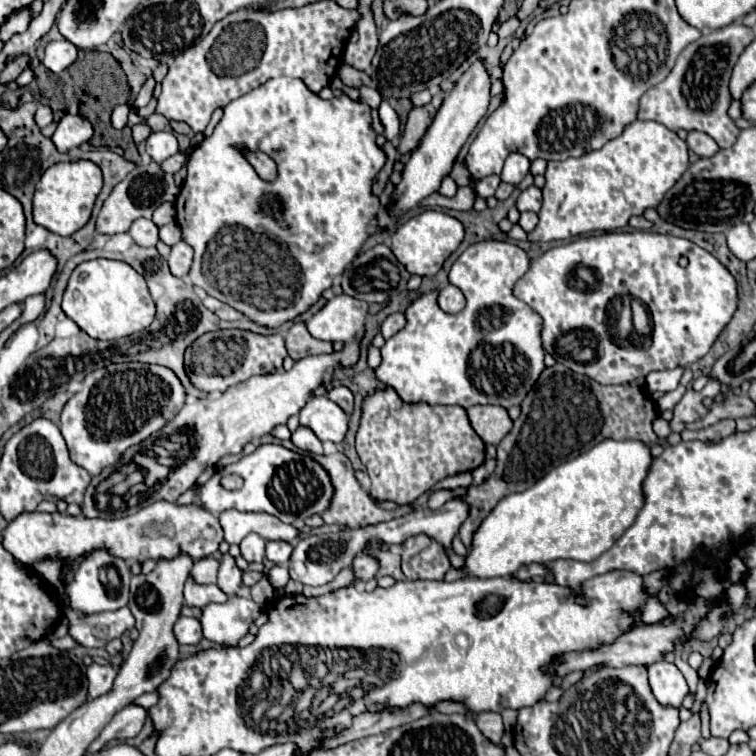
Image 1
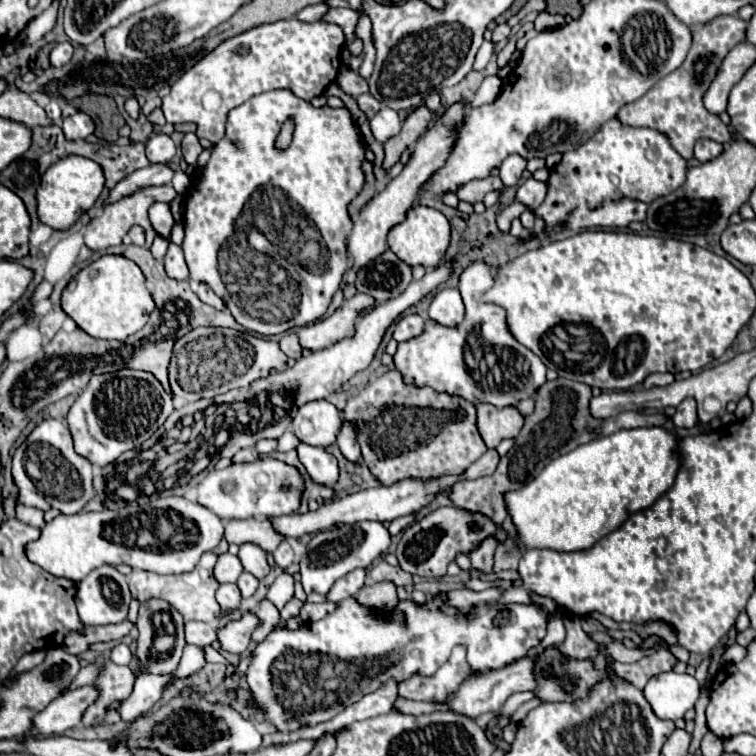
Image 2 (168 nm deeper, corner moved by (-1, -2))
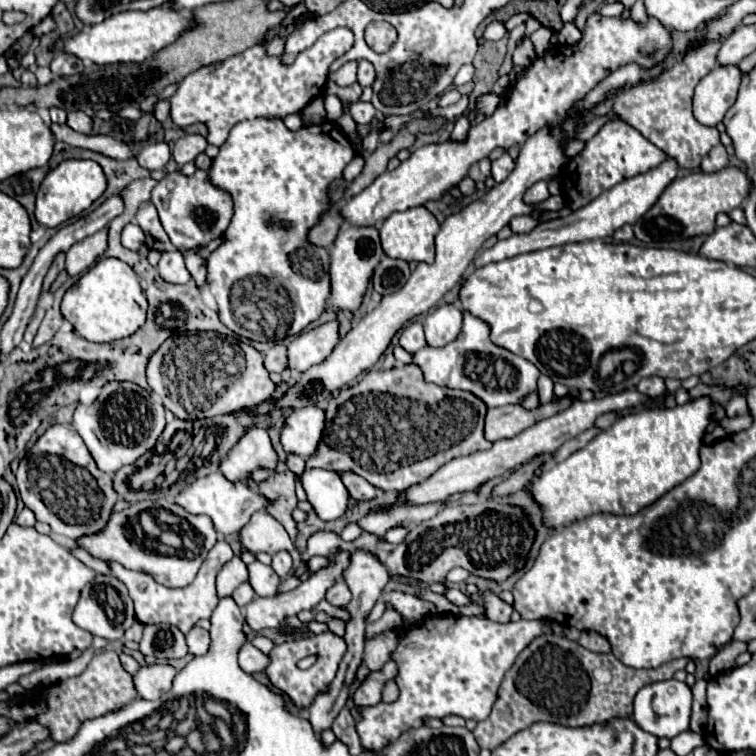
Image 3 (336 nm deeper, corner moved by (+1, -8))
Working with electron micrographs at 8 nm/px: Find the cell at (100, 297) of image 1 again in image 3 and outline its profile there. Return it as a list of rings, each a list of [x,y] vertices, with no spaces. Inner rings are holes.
[[[102,258],[64,294],[62,316],[90,342],[112,342],[134,334],[146,320],[148,302],[136,272],[118,258]]]

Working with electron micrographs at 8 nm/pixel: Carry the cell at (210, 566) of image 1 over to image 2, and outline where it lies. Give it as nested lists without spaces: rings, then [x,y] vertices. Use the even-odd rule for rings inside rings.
[[[220,554],[214,566],[214,578],[222,582],[236,582],[240,576],[240,558],[232,554]]]

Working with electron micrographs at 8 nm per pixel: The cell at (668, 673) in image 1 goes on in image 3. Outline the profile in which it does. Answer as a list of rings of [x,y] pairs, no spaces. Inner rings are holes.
[[[664,680],[654,682],[638,690],[634,698],[634,712],[632,720],[646,732],[654,734],[656,738],[674,738],[680,732],[690,730],[690,712],[692,712],[692,690],[678,680]]]

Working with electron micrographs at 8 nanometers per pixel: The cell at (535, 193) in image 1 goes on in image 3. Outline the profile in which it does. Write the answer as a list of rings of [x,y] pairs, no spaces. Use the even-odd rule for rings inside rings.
[[[540,180],[540,182],[536,182],[534,186],[530,186],[530,188],[526,190],[526,194],[524,194],[524,202],[530,204],[530,206],[534,206],[534,204],[546,200],[548,196],[550,196],[550,192],[548,192],[548,182]]]

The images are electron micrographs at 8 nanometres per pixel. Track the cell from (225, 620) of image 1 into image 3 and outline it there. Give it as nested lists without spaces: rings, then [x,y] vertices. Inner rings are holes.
[[[250,642],[240,650],[238,654],[238,664],[244,672],[248,674],[256,674],[256,672],[264,672],[266,666],[270,664],[270,658],[268,654],[260,652],[258,648],[254,648]]]

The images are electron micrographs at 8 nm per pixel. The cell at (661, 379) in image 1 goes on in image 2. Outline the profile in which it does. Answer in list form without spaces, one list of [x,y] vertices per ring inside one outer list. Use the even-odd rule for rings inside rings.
[[[664,372],[664,374],[650,374],[644,382],[642,382],[642,386],[646,388],[646,390],[650,390],[650,388],[656,388],[656,386],[670,386],[674,382],[674,376],[670,374],[670,372]]]

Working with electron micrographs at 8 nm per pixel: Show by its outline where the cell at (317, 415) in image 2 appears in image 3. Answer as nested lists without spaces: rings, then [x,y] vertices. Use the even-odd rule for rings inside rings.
[[[318,406],[296,408],[284,420],[280,444],[286,452],[308,458],[316,452],[316,442],[320,442],[322,430],[324,430],[324,410],[320,410]]]

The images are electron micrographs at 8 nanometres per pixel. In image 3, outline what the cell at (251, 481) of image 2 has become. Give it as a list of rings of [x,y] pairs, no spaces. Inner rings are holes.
[[[212,472],[204,478],[196,478],[190,486],[186,486],[178,496],[176,496],[176,504],[180,504],[186,512],[190,514],[204,514],[212,520],[214,528],[228,536],[228,534],[236,534],[240,532],[246,522],[250,520],[250,516],[258,510],[266,508],[266,498],[262,498],[260,494],[252,492],[246,484],[242,482],[228,482],[220,472]]]

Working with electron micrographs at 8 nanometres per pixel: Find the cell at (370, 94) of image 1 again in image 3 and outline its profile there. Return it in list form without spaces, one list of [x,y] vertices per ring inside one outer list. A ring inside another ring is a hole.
[[[354,102],[354,104],[350,104],[348,114],[354,118],[356,124],[370,124],[372,118],[376,116],[376,110],[370,102]]]

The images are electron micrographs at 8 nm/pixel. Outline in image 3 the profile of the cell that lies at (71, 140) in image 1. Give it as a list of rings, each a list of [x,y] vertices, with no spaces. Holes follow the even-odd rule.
[[[76,110],[76,112],[68,114],[68,126],[76,132],[90,134],[92,132],[92,118],[88,114],[84,114],[82,110]]]

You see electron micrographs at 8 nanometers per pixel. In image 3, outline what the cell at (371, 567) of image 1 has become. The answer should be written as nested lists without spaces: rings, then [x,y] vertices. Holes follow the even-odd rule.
[[[342,578],[334,586],[330,586],[326,592],[326,600],[338,608],[344,608],[350,602],[350,598],[352,598],[352,594],[350,594],[350,590]]]

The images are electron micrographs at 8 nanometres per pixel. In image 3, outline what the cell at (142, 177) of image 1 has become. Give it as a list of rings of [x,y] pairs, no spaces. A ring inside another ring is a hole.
[[[100,230],[76,244],[66,252],[66,272],[68,276],[76,276],[86,272],[98,256],[102,256],[108,248],[108,230]]]

